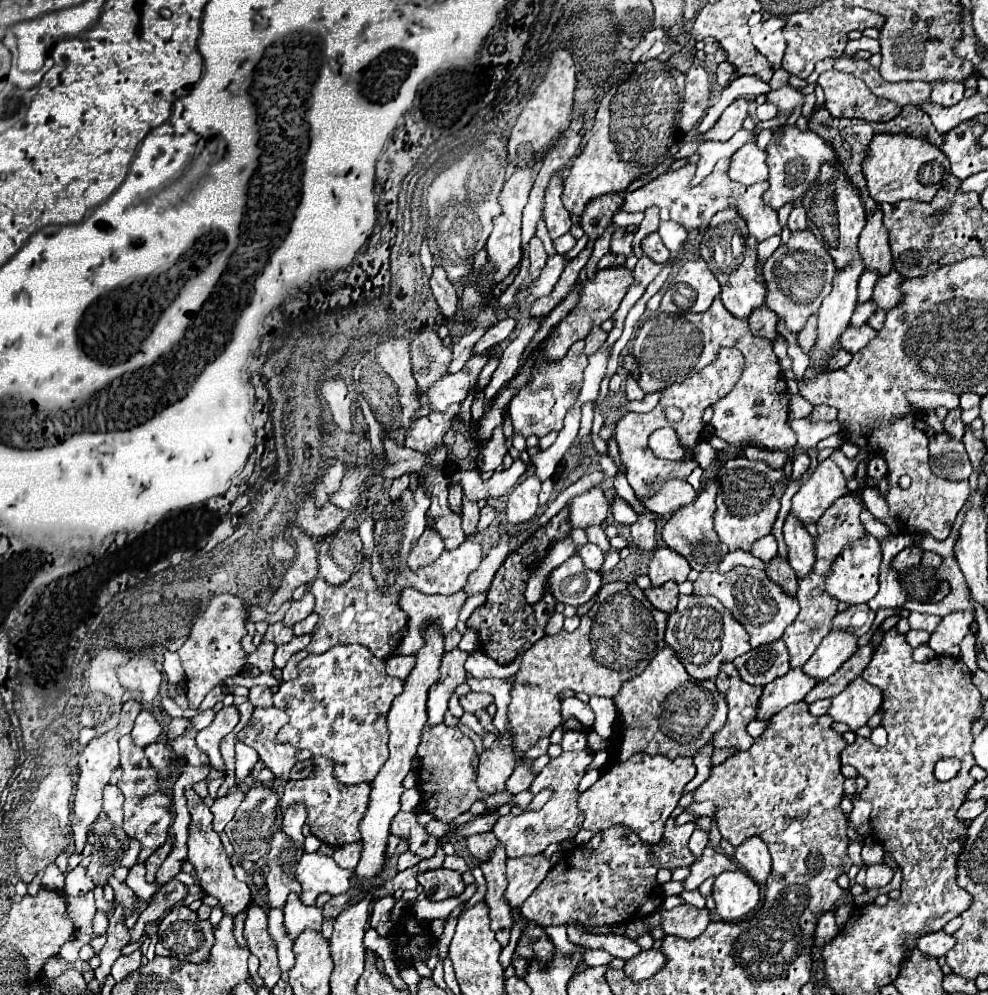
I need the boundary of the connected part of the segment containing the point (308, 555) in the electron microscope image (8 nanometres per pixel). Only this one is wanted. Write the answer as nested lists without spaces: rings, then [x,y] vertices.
[[[288,531],[288,535],[292,535],[296,541],[296,557],[294,557],[290,569],[286,571],[282,585],[270,599],[270,603],[266,607],[268,613],[276,613],[282,607],[282,603],[292,601],[294,589],[300,585],[312,583],[320,573],[318,571],[318,551],[314,547],[312,537],[304,535],[302,531]]]

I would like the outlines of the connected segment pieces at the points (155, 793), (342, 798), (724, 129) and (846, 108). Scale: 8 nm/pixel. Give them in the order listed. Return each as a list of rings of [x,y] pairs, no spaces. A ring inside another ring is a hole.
[[[124,735],[120,739],[120,767],[122,767],[124,775],[118,781],[118,787],[126,797],[126,801],[124,801],[124,825],[122,827],[130,837],[140,841],[142,851],[140,851],[138,863],[142,863],[148,859],[148,855],[154,849],[164,845],[164,841],[168,837],[168,827],[172,823],[172,801],[166,793],[160,791],[156,773],[150,767],[150,761],[144,755],[144,749],[136,747],[132,743],[130,735]]]
[[[314,757],[314,767],[316,767],[314,775],[286,783],[284,795],[280,799],[282,809],[286,809],[288,805],[292,805],[296,801],[302,801],[308,811],[306,823],[310,825],[312,835],[316,835],[322,843],[326,843],[330,847],[338,847],[344,843],[358,843],[358,839],[360,839],[358,823],[368,807],[368,783],[358,783],[358,785],[350,785],[350,787],[336,783],[336,779],[332,775],[334,763],[332,763],[332,759],[326,759],[326,757]],[[338,809],[342,809],[342,813]],[[344,809],[346,809],[346,813],[344,813]],[[338,815],[348,815],[348,817],[344,821],[344,817],[338,819]]]
[[[736,99],[732,105],[728,105],[724,109],[724,113],[718,117],[718,121],[706,133],[698,133],[690,143],[682,145],[680,151],[674,155],[674,159],[694,155],[702,141],[714,141],[714,139],[716,141],[728,141],[742,127],[742,121],[746,119],[746,115],[748,115],[748,101]]]
[[[826,71],[816,81],[826,93],[826,109],[834,117],[856,117],[866,121],[890,121],[900,107],[876,97],[860,79],[842,71]]]

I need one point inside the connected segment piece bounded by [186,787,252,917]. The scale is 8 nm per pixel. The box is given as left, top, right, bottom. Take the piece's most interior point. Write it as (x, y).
(205, 851)

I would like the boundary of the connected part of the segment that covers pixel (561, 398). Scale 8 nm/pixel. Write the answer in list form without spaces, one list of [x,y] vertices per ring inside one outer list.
[[[578,341],[570,347],[568,355],[564,355],[558,363],[540,361],[534,367],[532,381],[518,391],[518,395],[510,403],[510,417],[514,431],[518,431],[522,437],[544,437],[550,431],[560,431],[564,425],[564,417],[568,409],[578,401],[578,391],[582,387],[582,375],[588,363],[588,357],[584,355],[584,341]]]

